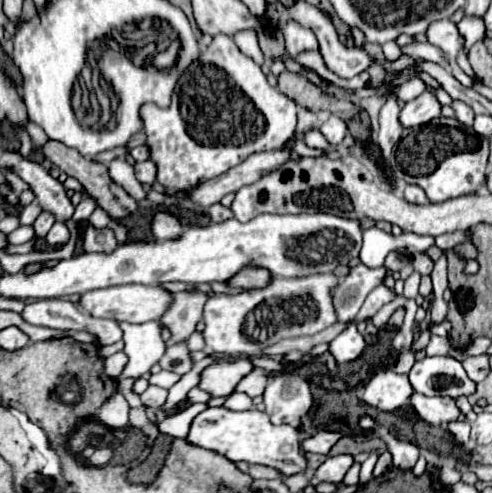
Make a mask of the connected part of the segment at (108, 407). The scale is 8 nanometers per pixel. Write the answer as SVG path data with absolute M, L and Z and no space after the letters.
M115 392L111 398L107 398L107 402L99 408L97 420L111 430L121 430L129 424L129 404L121 392Z

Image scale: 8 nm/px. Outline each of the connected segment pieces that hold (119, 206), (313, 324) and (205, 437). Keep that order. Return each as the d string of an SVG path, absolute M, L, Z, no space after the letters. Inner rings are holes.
M47 140L41 150L43 150L45 158L47 158L49 162L53 162L59 170L63 170L63 172L67 172L69 176L77 178L77 180L85 186L85 190L91 194L91 198L95 198L95 202L97 202L111 218L119 220L119 218L125 218L127 214L131 214L131 210L137 210L137 202L135 202L121 186L117 186L117 184L111 180L111 176L107 174L107 164L105 164L105 162L89 160L89 158L81 156L75 148L63 146L63 142L55 142L55 140Z
M333 272L303 278L269 278L265 288L249 288L239 294L213 294L203 308L205 342L213 352L255 354L283 338L309 336L337 322L333 288L339 278Z
M225 406L207 408L193 418L185 440L191 442L193 446L223 454L225 458L229 458L233 462L245 460L249 464L263 464L263 466L277 468L285 476L303 472L307 468L307 460L299 450L301 448L299 430L293 426L287 426L287 424L275 426L275 424L271 424L271 420L267 418L265 412L259 412L255 408L243 410L243 412L233 412Z

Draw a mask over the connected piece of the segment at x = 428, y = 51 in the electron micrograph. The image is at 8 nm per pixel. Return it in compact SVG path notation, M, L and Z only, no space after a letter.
M412 43L410 45L402 46L402 52L404 55L414 58L422 58L427 61L432 61L440 66L446 68L449 66L449 62L445 57L441 49L427 43Z

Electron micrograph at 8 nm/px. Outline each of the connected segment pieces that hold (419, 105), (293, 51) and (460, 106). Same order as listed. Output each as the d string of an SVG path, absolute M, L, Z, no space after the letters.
M425 90L421 96L417 96L415 100L407 102L401 110L401 124L405 128L413 128L413 126L423 126L431 120L435 120L441 114L441 104L437 100L437 96L431 90Z
M287 22L283 28L283 36L285 36L285 44L287 44L287 52L295 58L301 52L309 52L309 50L319 50L319 42L315 38L315 32L311 28L301 26L299 22Z
M455 100L455 102L453 102L453 110L455 110L455 118L457 118L463 126L473 126L473 118L475 118L475 114L473 114L471 106L467 106L465 102Z

